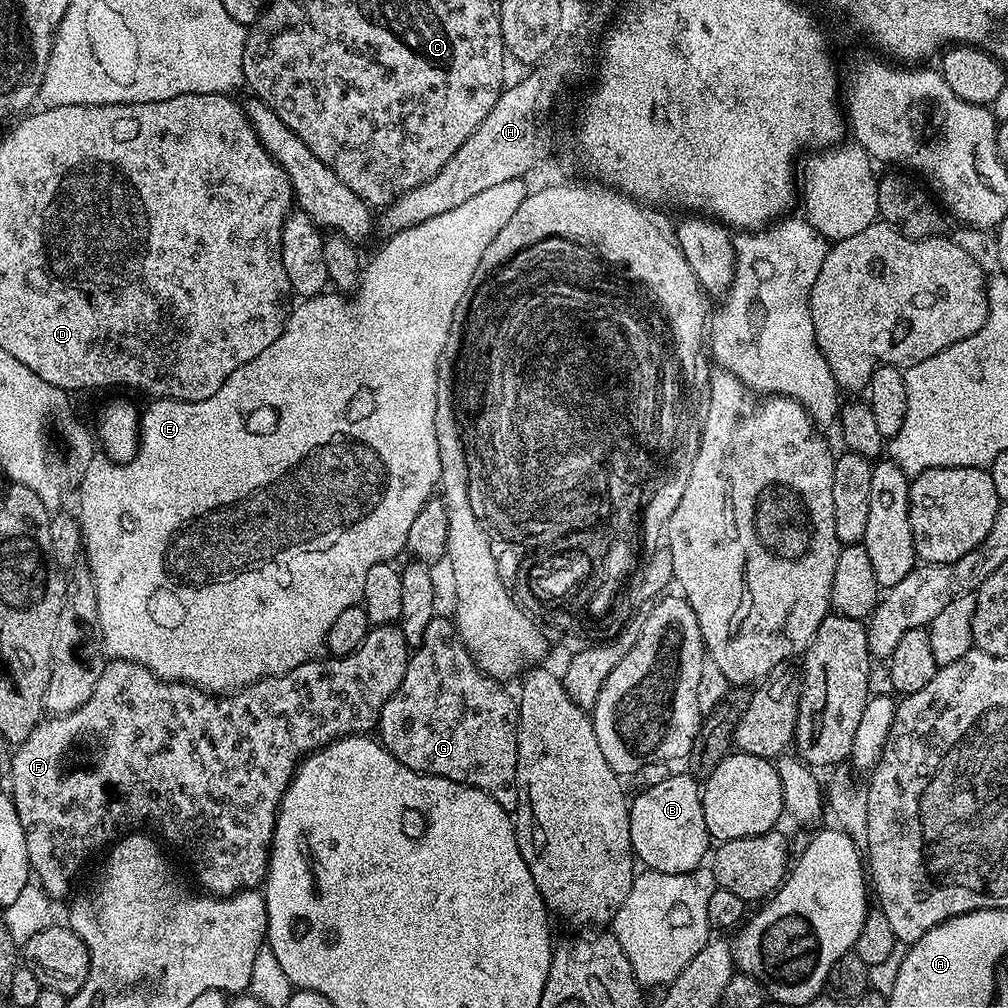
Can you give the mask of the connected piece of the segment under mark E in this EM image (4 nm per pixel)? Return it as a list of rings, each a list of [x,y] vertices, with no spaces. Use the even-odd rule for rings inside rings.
[[[512,184],[494,186],[491,190],[482,190],[482,194],[474,194],[474,198],[462,202],[462,206],[454,206],[454,210],[446,210],[446,214],[438,214],[438,218],[430,218],[426,222],[418,222],[418,226],[410,226],[401,232],[391,233],[388,240],[376,252],[376,257],[372,261],[363,265],[360,282],[356,285],[351,295],[341,294],[336,290],[325,290],[319,296],[304,298],[299,301],[300,305],[293,307],[288,314],[288,320],[284,323],[284,329],[258,358],[250,358],[246,366],[238,366],[210,398],[202,402],[186,402],[180,400],[152,400],[149,408],[142,412],[140,419],[140,441],[137,454],[128,464],[114,464],[103,454],[97,454],[86,466],[84,477],[80,479],[78,493],[80,492],[80,512],[78,519],[80,522],[80,535],[82,537],[82,552],[86,557],[88,569],[92,572],[92,581],[98,600],[98,635],[102,641],[102,648],[109,657],[118,660],[133,660],[135,664],[140,664],[143,668],[148,668],[156,676],[161,676],[163,680],[179,680],[186,684],[192,684],[196,688],[209,694],[231,694],[241,688],[247,688],[254,680],[261,680],[263,676],[282,676],[284,673],[294,670],[294,666],[302,666],[308,660],[317,659],[318,653],[324,648],[326,634],[330,634],[330,626],[334,623],[334,618],[342,614],[350,606],[361,603],[364,594],[364,583],[366,573],[370,566],[395,561],[399,552],[405,551],[404,543],[406,534],[410,534],[410,525],[414,518],[418,518],[418,510],[426,506],[426,502],[433,499],[440,483],[440,463],[438,462],[438,438],[434,438],[434,406],[436,405],[436,395],[438,394],[438,358],[442,354],[442,346],[446,346],[446,338],[450,330],[454,327],[452,320],[456,316],[456,307],[465,303],[470,289],[474,284],[474,270],[478,270],[478,262],[482,262],[482,254],[486,246],[496,235],[506,222],[514,214],[514,207],[506,206],[504,200],[512,196],[514,190]]]

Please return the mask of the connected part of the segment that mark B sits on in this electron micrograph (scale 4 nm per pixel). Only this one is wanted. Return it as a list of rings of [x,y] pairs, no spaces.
[[[673,771],[666,782],[641,788],[631,797],[630,842],[635,859],[645,869],[662,874],[686,874],[701,867],[709,855],[710,837],[706,830],[706,814],[702,814],[701,781],[693,773]]]

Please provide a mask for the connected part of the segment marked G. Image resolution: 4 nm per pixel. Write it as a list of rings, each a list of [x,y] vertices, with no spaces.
[[[437,614],[426,626],[422,642],[415,645],[408,657],[406,674],[402,686],[382,706],[378,739],[402,766],[423,776],[441,776],[450,782],[465,784],[482,790],[498,802],[509,814],[515,813],[520,801],[520,786],[516,782],[516,763],[518,762],[518,704],[507,692],[501,681],[487,676],[476,665],[476,660],[466,650],[466,646],[456,635],[456,626],[444,614]]]

